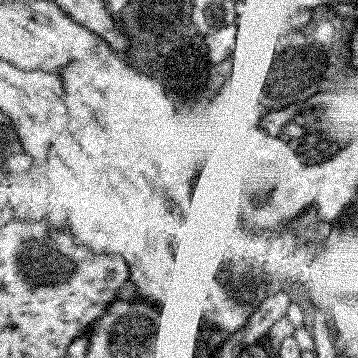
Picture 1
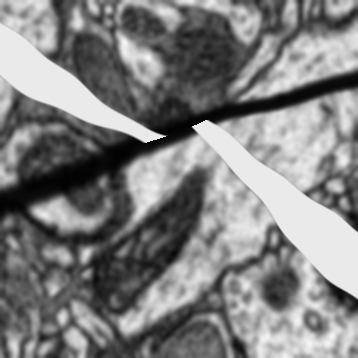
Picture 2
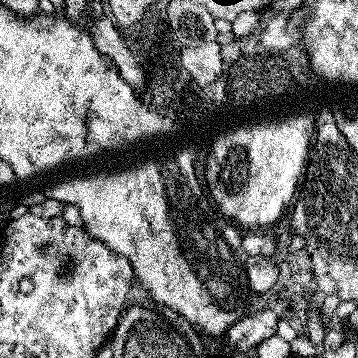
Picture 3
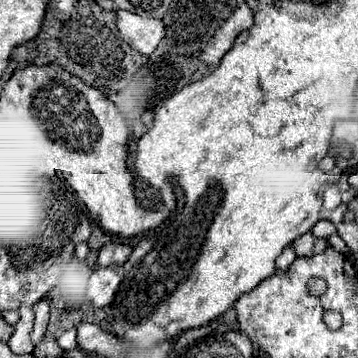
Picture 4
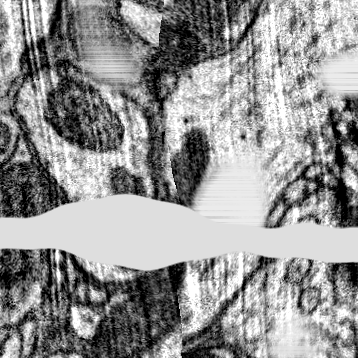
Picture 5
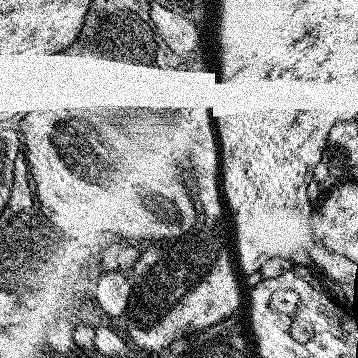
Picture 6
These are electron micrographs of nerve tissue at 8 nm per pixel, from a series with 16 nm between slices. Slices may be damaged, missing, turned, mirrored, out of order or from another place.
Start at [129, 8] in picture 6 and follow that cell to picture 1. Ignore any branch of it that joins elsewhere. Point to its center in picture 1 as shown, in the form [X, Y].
[312, 59]

